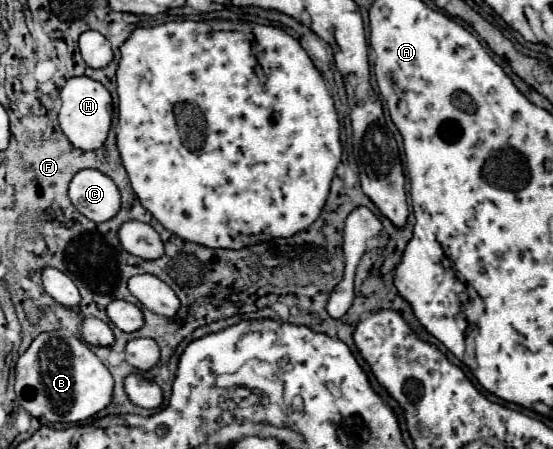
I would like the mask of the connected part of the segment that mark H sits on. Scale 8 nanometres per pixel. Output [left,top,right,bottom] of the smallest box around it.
[58,76,112,150]

